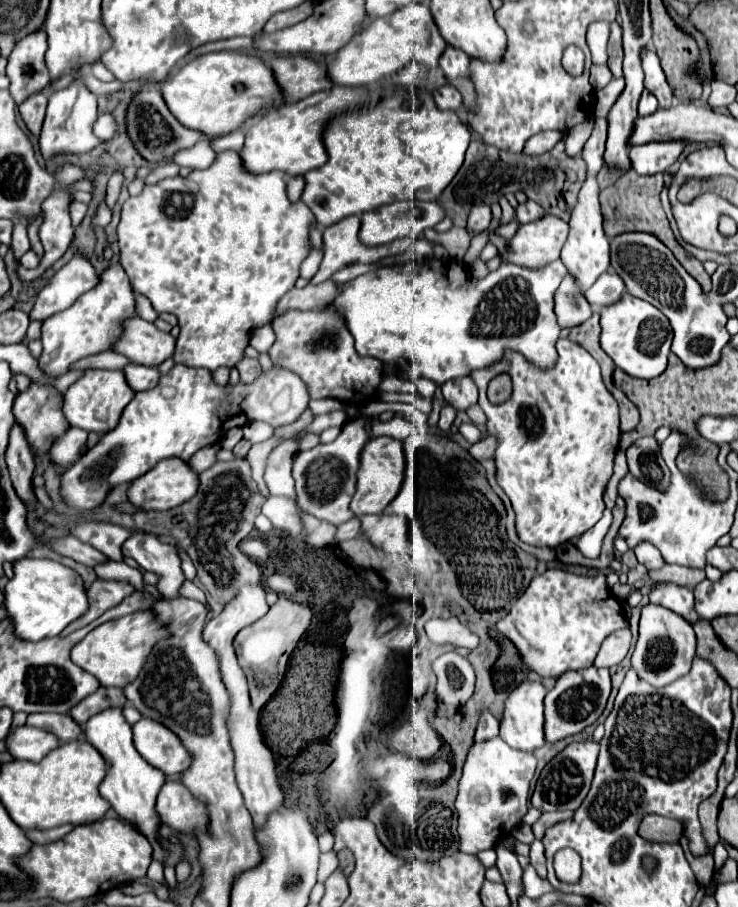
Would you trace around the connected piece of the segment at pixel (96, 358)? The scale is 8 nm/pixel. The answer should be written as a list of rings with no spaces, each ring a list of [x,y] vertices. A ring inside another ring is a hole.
[[[99,352],[93,356],[85,356],[77,360],[69,370],[85,370],[85,368],[105,368],[105,370],[123,370],[123,366],[129,364],[125,356],[115,352]]]

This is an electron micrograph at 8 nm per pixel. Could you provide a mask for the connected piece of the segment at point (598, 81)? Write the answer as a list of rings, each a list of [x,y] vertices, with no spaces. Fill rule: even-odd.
[[[591,66],[591,76],[589,76],[589,82],[595,90],[601,90],[609,84],[611,80],[611,70],[607,66]]]

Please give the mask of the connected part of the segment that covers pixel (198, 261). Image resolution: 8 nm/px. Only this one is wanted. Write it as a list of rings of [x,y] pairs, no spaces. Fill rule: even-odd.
[[[225,150],[217,154],[209,168],[193,170],[187,178],[175,176],[155,186],[145,186],[139,196],[123,204],[119,222],[121,266],[131,286],[147,296],[159,314],[169,312],[179,318],[181,332],[175,344],[175,362],[209,370],[217,370],[219,366],[235,368],[251,334],[271,322],[273,302],[295,286],[299,266],[311,250],[309,230],[317,220],[301,200],[291,202],[287,198],[283,178],[281,170],[251,174],[245,170],[239,152]],[[183,192],[193,192],[195,196],[195,204],[189,210],[179,210],[183,204],[173,202],[173,196]]]

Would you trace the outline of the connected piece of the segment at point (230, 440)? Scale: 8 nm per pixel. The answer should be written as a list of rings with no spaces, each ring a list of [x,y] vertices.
[[[233,428],[233,430],[229,430],[229,434],[225,434],[225,438],[221,440],[221,446],[227,448],[227,450],[233,450],[233,446],[235,446],[241,438],[243,438],[241,428]]]

